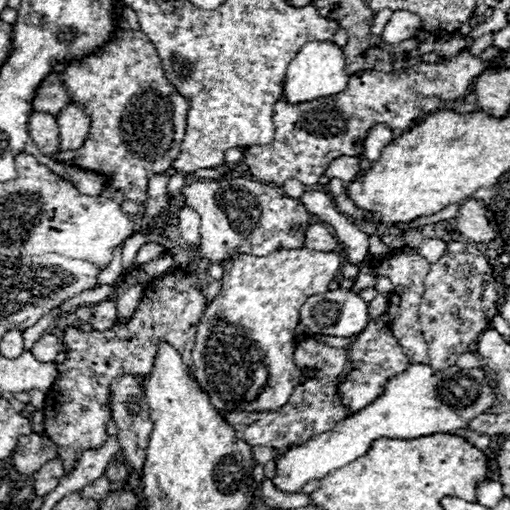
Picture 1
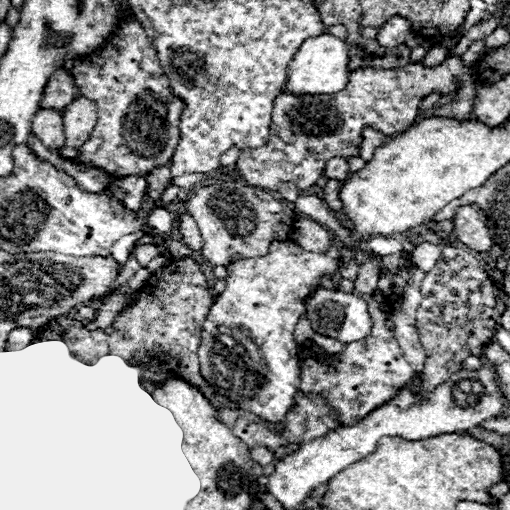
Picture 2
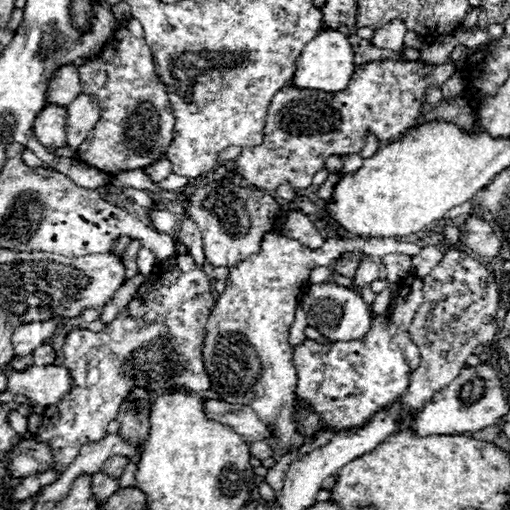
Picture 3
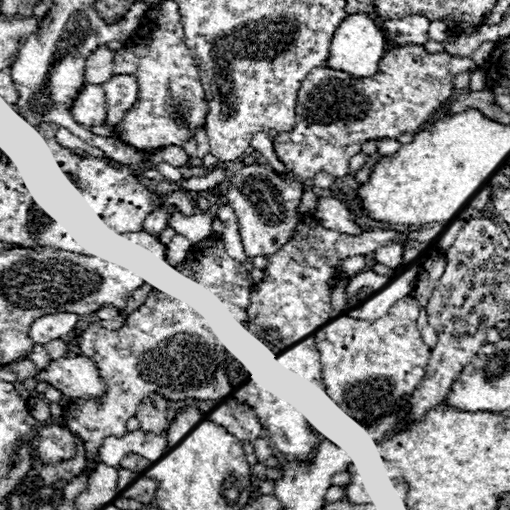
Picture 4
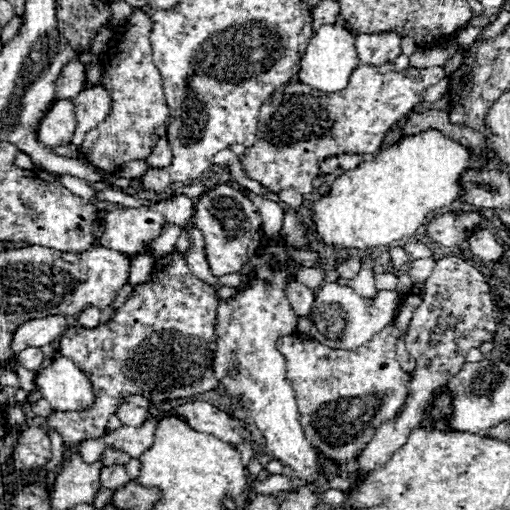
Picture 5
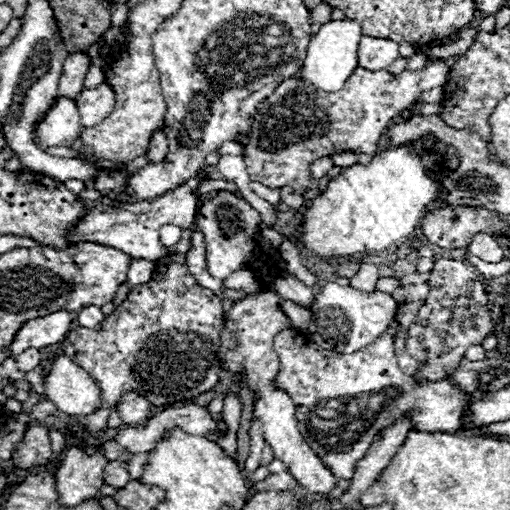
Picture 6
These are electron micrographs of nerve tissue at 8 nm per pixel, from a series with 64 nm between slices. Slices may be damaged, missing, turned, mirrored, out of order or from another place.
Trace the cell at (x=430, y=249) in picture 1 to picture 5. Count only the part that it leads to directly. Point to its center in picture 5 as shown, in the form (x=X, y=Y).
(x=422, y=269)

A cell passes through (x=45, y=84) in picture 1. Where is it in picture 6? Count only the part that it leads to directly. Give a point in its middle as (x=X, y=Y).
(x=78, y=65)

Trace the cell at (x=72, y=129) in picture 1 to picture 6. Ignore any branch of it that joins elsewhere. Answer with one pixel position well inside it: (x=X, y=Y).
(x=95, y=105)

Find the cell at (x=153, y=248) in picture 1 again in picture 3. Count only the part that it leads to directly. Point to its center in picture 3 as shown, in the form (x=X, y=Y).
(x=146, y=261)

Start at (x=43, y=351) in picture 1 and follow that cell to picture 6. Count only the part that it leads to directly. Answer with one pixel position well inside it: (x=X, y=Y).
(x=28, y=362)

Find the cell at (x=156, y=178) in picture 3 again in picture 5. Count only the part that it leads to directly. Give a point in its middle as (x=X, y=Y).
(x=162, y=156)

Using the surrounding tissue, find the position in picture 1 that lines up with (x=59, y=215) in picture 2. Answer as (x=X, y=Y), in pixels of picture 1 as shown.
(x=55, y=217)

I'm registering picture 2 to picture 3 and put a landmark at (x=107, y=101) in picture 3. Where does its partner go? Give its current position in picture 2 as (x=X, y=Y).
(x=108, y=100)

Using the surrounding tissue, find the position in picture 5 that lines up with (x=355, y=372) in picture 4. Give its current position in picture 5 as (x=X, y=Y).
(x=332, y=398)

